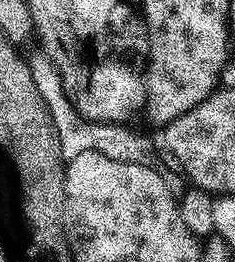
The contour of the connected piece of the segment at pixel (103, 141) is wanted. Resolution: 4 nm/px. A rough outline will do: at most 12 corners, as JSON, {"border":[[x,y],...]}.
{"border":[[38,48],[32,79],[54,120],[65,161],[94,149],[106,158],[156,162],[153,140],[89,120],[57,64]]}

